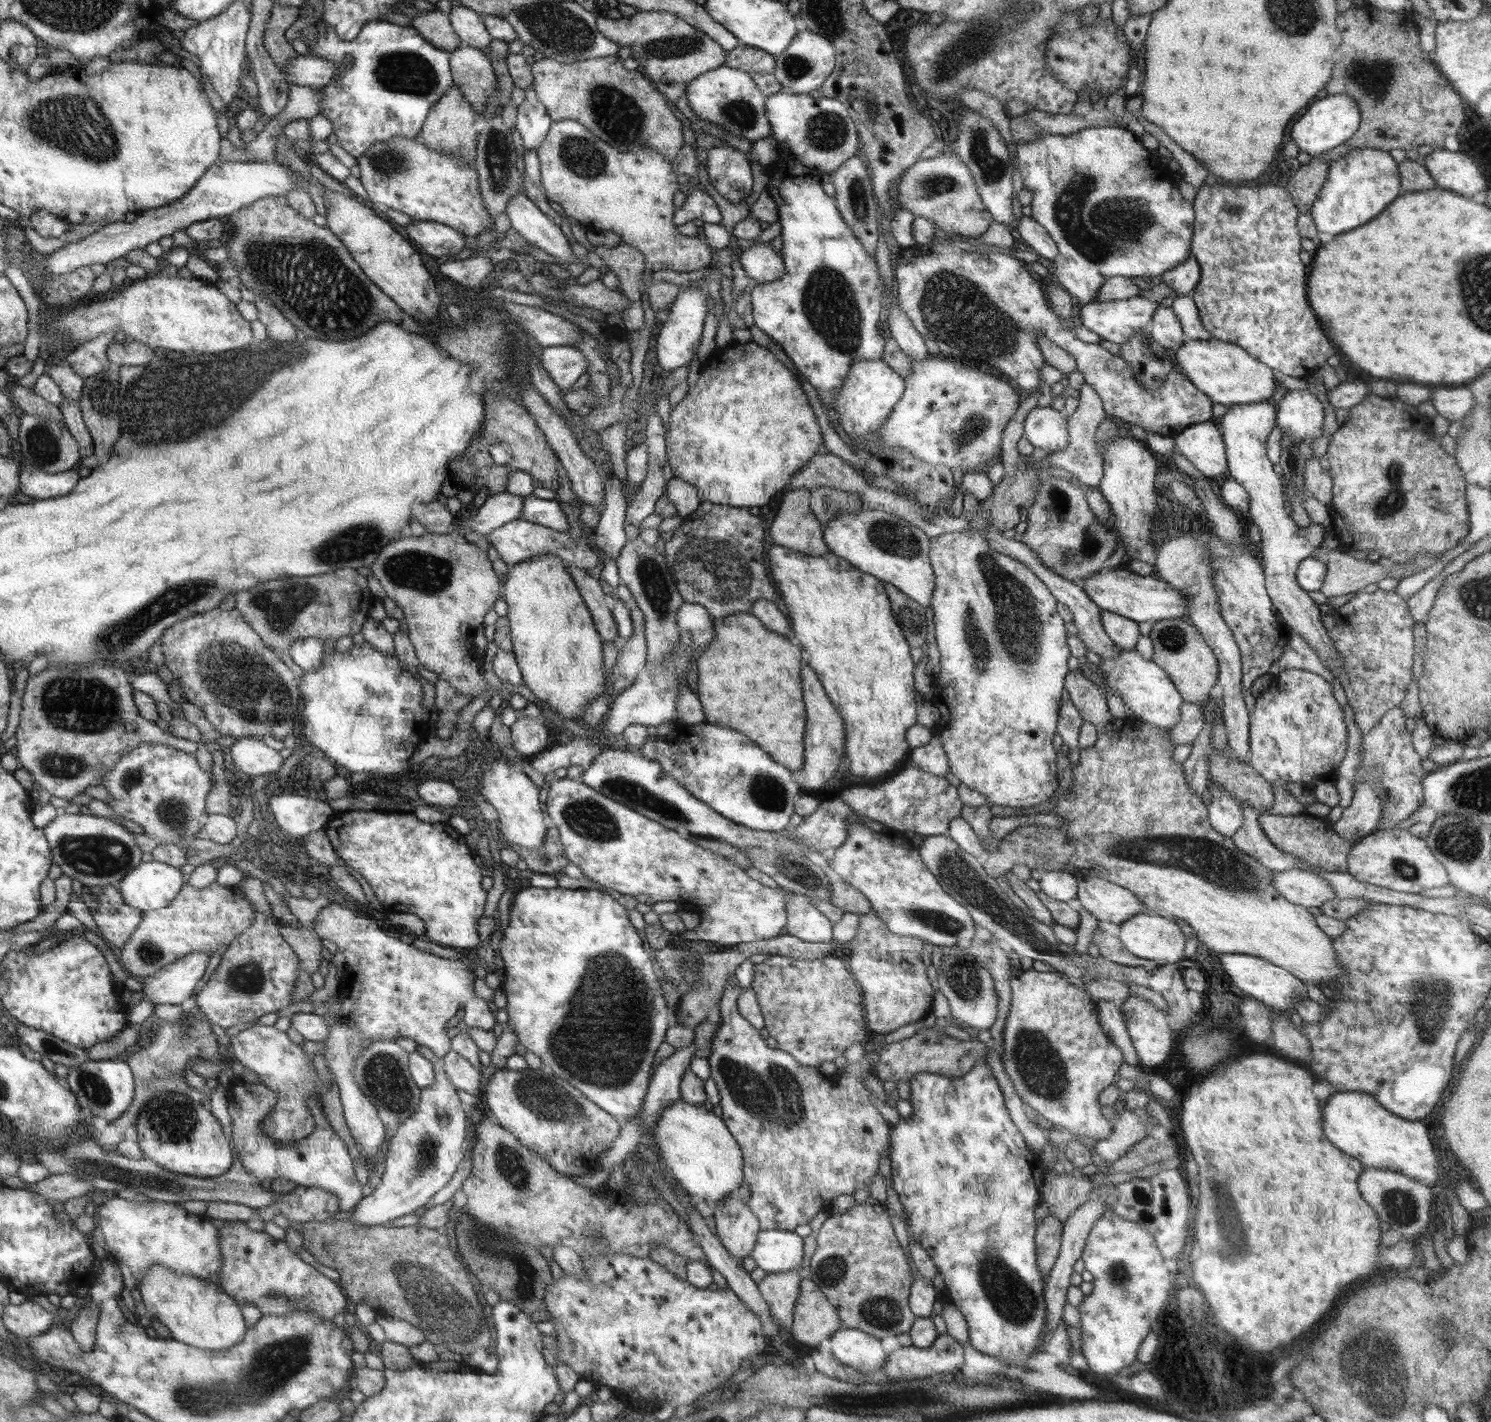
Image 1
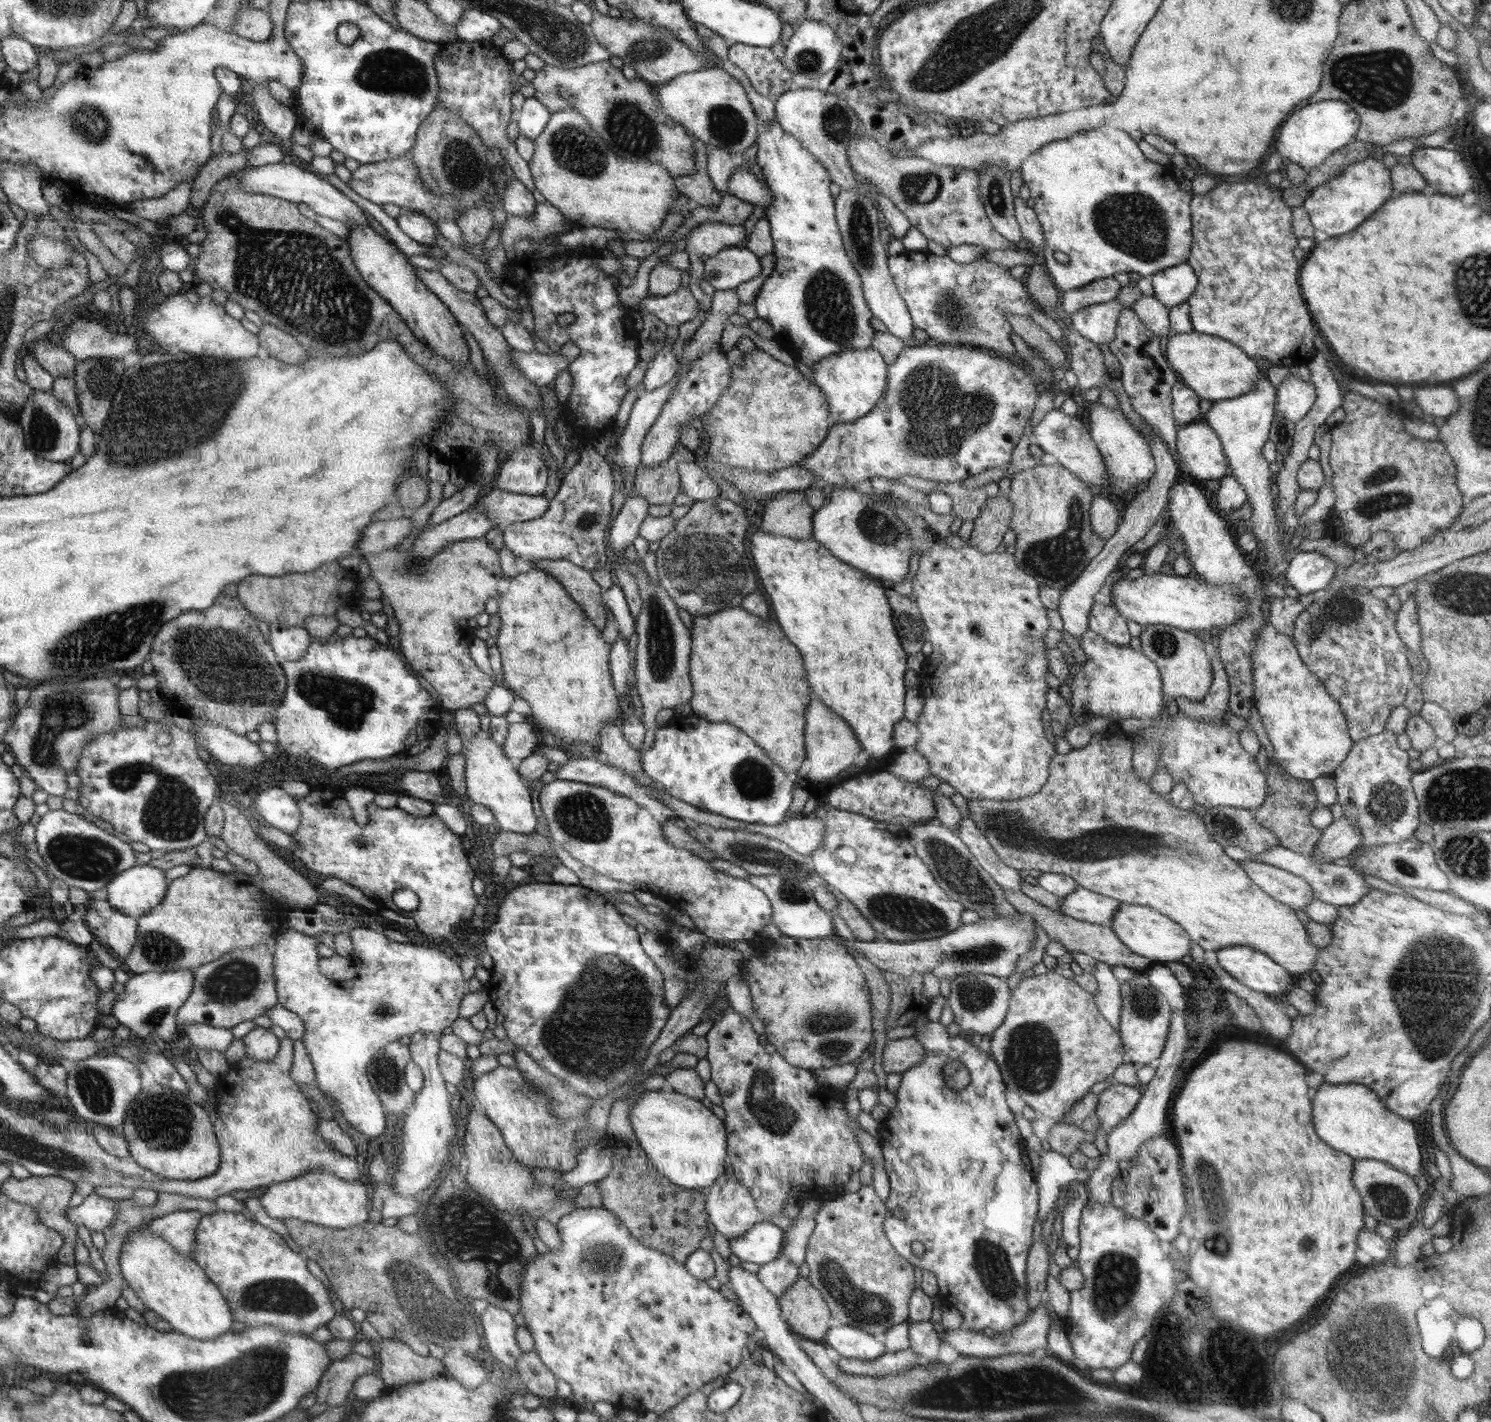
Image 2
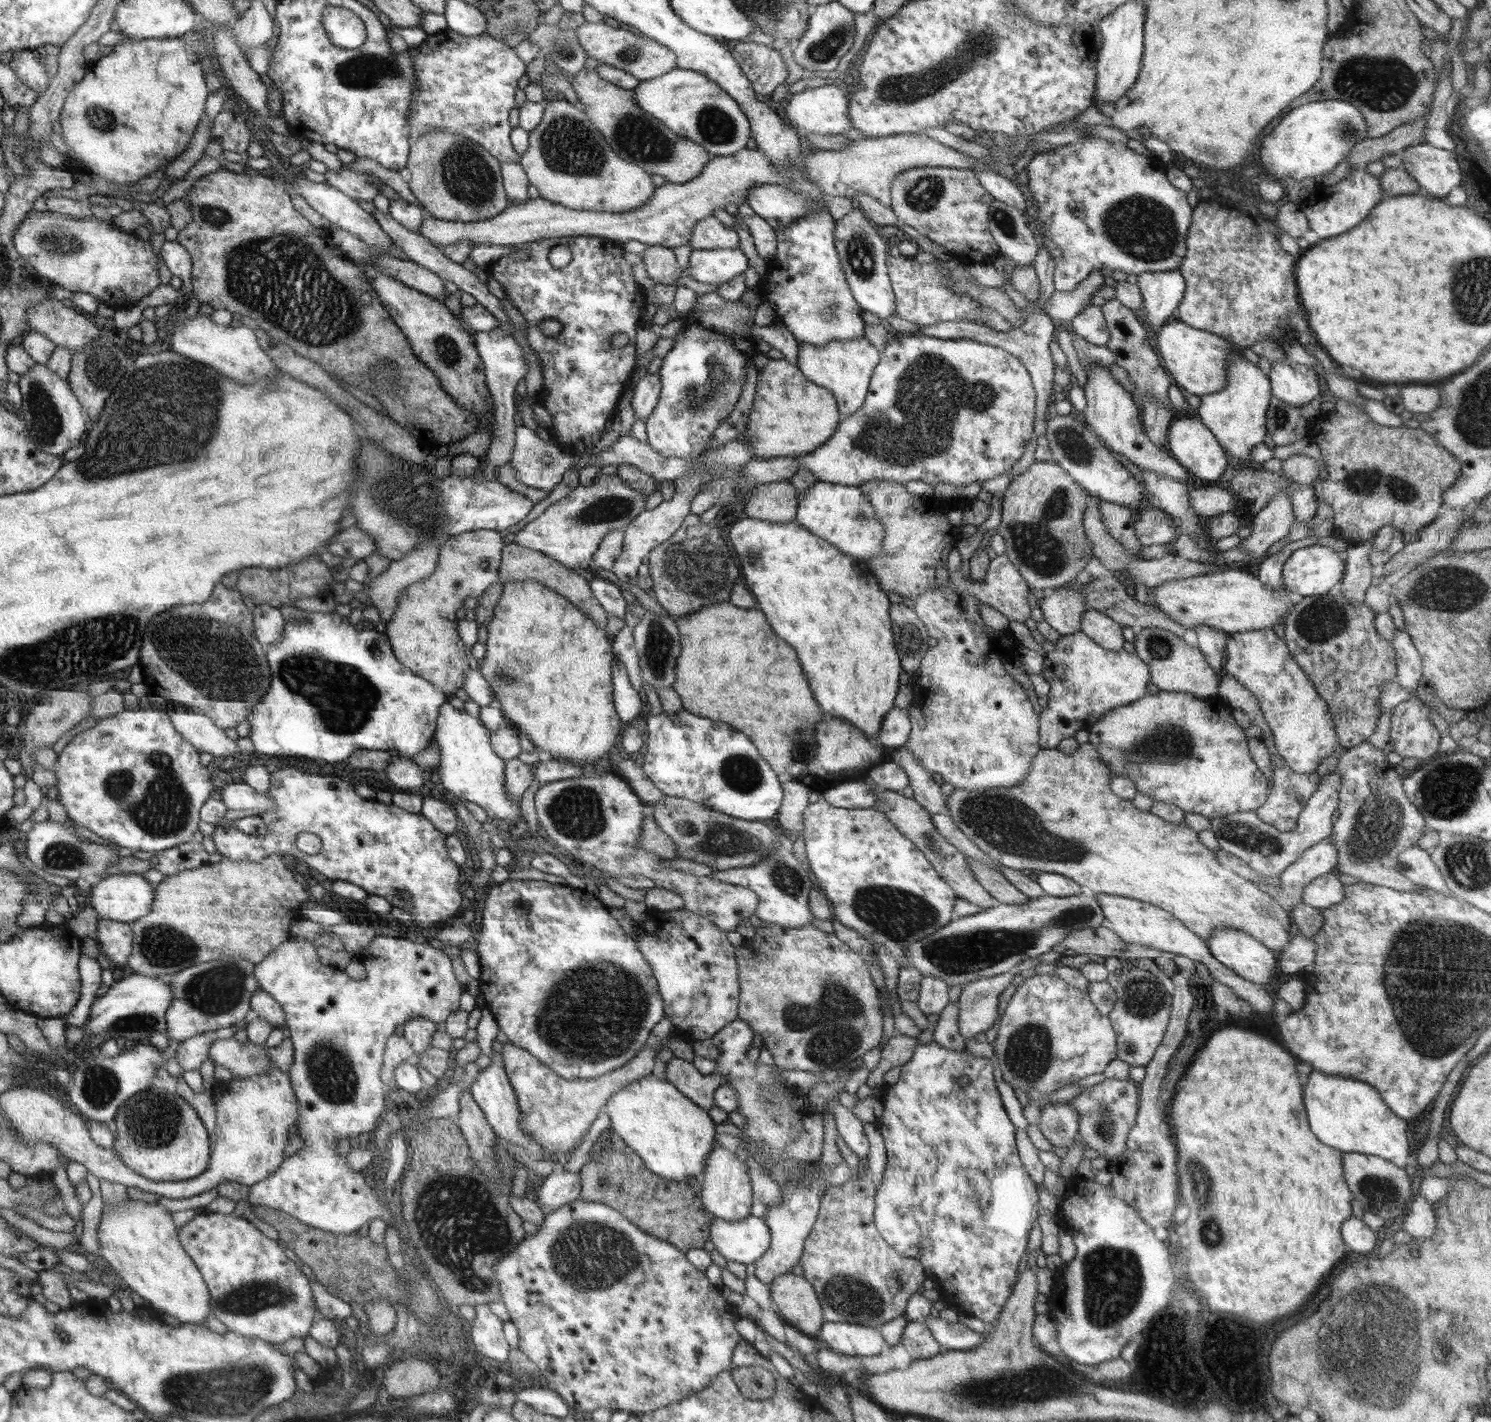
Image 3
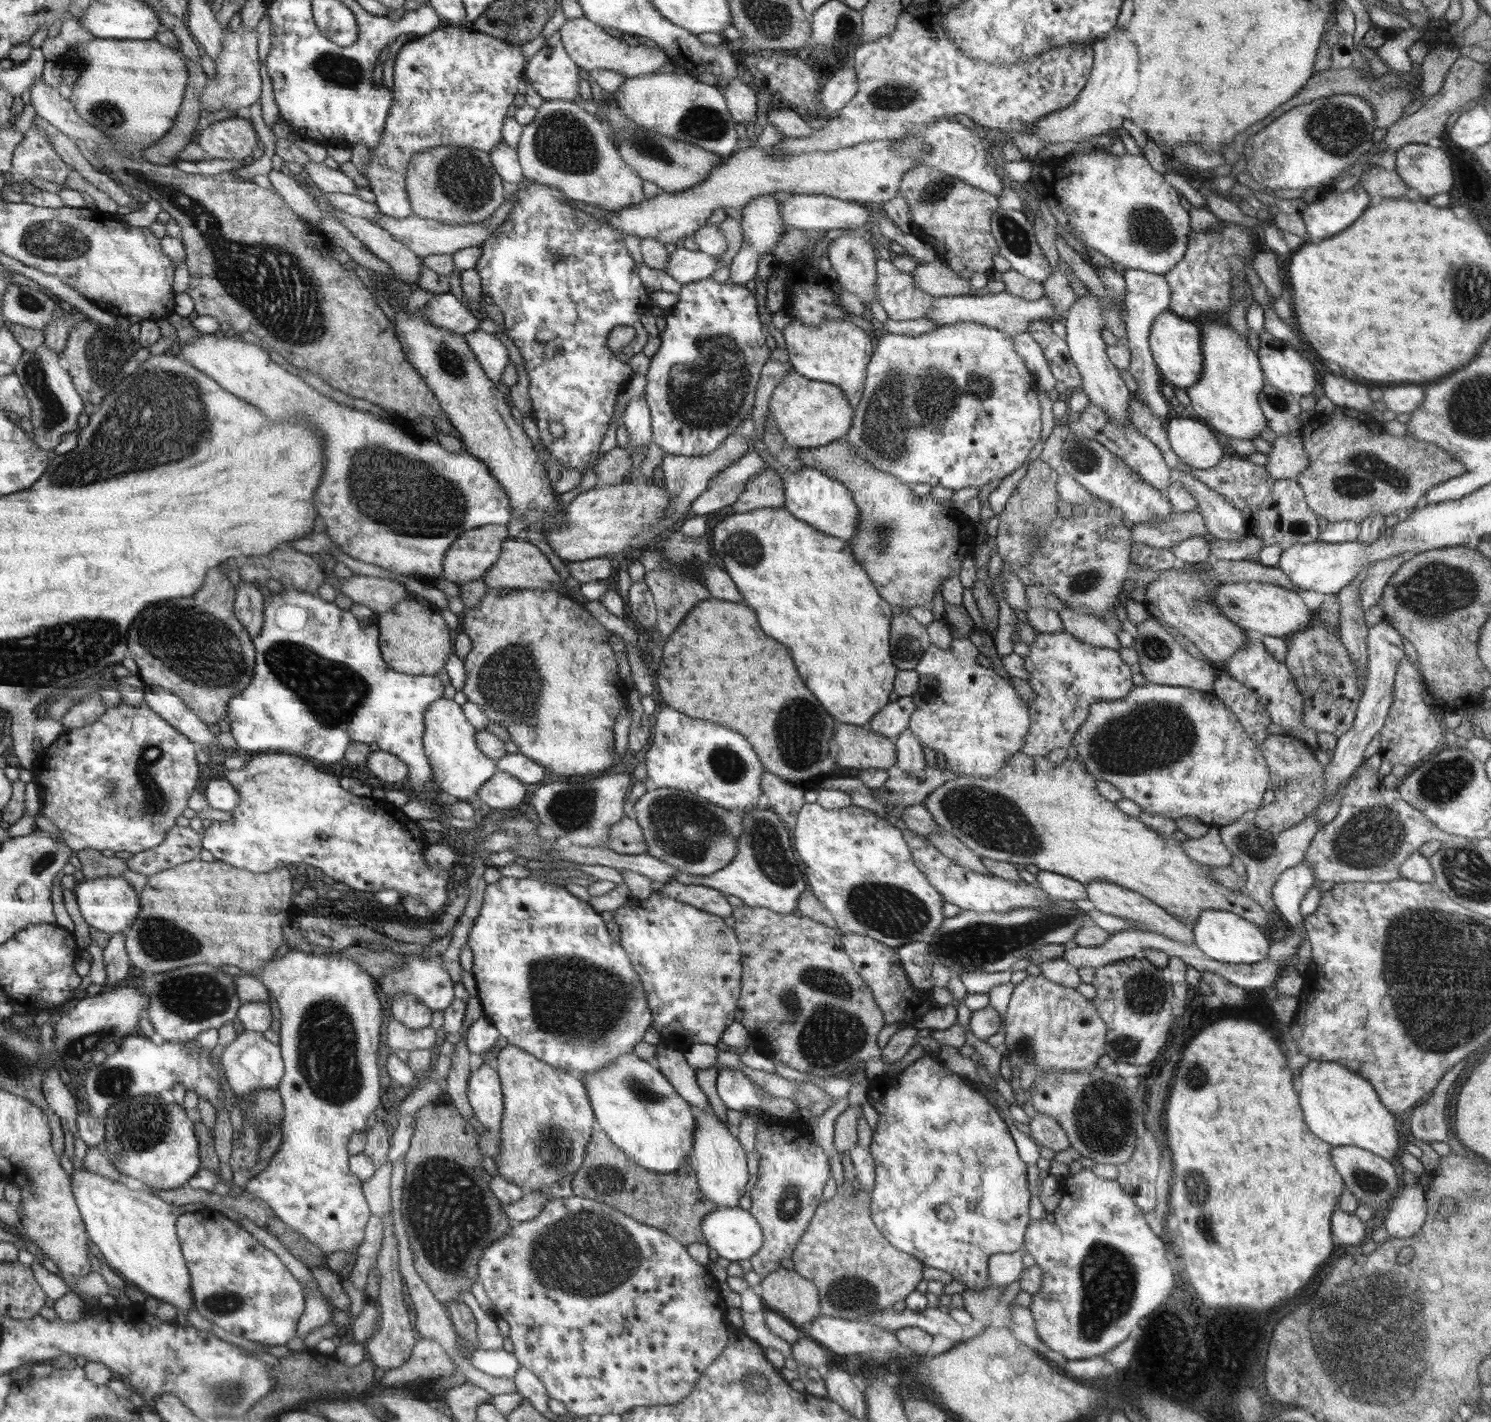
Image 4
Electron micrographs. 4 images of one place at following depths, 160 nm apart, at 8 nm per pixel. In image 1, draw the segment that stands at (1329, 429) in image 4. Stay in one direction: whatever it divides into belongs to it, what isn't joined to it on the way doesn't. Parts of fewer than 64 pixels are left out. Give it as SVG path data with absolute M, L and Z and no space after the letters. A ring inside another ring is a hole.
M1370 394L1364 397L1358 404L1350 409L1350 418L1342 423L1339 429L1333 433L1330 438L1325 458L1330 462L1331 474L1333 475L1333 497L1330 504L1331 524L1328 531L1332 531L1336 539L1347 550L1364 551L1376 550L1380 552L1383 562L1406 565L1406 562L1416 560L1418 556L1426 558L1441 557L1444 553L1450 552L1459 542L1464 543L1469 533L1470 523L1467 509L1467 500L1465 497L1465 488L1467 482L1464 473L1457 465L1456 459L1442 448L1435 438L1432 438L1431 428L1432 414L1418 406L1409 405L1402 402L1397 396L1394 398L1385 398Z

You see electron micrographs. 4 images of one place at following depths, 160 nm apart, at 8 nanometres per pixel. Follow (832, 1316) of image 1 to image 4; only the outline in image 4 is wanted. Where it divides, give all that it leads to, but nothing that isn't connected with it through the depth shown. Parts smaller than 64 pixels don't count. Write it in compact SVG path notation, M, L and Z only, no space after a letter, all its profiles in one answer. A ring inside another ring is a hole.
M777 1268L759 1282L758 1290L766 1308L780 1313L797 1327L822 1314L819 1287L794 1269Z

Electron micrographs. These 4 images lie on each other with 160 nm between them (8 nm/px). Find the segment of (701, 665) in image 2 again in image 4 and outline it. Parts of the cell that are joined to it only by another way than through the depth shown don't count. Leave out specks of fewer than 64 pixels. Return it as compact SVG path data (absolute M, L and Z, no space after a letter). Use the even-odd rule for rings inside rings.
M711 598L699 603L691 612L692 616L688 616L684 624L680 623L678 630L663 644L657 681L662 700L688 716L716 720L716 724L724 724L724 728L744 732L744 736L756 744L766 772L795 783L813 778L830 752L830 740L835 736L834 720L804 686L788 648L760 630L754 610L746 604Z

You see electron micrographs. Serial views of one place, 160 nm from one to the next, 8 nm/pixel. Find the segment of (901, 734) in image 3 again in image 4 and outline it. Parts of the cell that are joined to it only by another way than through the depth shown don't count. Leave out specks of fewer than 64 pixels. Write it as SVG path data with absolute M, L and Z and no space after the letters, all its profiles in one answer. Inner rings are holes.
M912 696L900 697L896 702L888 703L877 712L868 724L868 728L882 736L895 739L909 728L911 714L916 710Z

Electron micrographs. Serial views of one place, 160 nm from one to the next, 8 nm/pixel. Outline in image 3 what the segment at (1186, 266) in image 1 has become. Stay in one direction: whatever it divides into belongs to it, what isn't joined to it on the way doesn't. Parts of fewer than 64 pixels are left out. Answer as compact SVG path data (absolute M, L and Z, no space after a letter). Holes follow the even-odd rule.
M1175 269L1168 272L1141 272L1137 285L1142 293L1143 318L1148 330L1148 341L1154 344L1154 336L1163 325L1172 320L1186 290L1183 274Z

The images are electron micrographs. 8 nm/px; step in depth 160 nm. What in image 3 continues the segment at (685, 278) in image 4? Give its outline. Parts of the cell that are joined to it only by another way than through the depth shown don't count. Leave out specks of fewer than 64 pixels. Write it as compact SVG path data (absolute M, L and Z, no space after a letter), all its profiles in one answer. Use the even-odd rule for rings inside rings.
M739 248L694 250L689 257L688 276L704 285L719 286L749 268L746 255Z

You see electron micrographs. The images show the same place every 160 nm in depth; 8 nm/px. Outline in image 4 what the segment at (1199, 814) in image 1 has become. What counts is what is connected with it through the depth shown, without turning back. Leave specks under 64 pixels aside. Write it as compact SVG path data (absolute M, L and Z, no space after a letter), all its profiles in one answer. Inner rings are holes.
M1022 752L1013 754L1004 763L1002 768L999 768L994 774L982 775L982 776L968 776L968 775L956 775L956 777L948 782L945 782L942 786L939 786L931 792L925 800L923 805L928 809L932 819L942 826L946 831L951 832L956 838L959 838L968 848L971 848L978 856L994 859L1000 862L1014 863L1020 865L1034 864L1039 870L1050 871L1087 885L1090 881L1106 881L1119 884L1121 887L1129 888L1130 890L1138 892L1142 896L1149 898L1152 902L1158 904L1163 909L1168 910L1169 913L1178 914L1188 920L1190 925L1195 924L1195 920L1198 915L1205 910L1223 910L1233 912L1235 915L1243 916L1251 923L1254 923L1262 930L1270 926L1270 920L1275 916L1271 912L1266 912L1265 908L1261 906L1255 900L1252 900L1251 896L1244 894L1242 887L1239 890L1231 890L1226 888L1215 880L1214 876L1209 874L1209 866L1204 864L1198 864L1195 860L1192 860L1181 848L1181 842L1176 840L1176 837L1162 836L1159 832L1156 832L1144 825L1138 818L1126 815L1120 809L1118 809L1116 803L1106 800L1096 790L1097 778L1092 776L1092 773L1088 772L1083 762L1078 757L1075 761L1072 759L1064 760L1060 764L1054 764L1048 760L1046 756L1028 756Z

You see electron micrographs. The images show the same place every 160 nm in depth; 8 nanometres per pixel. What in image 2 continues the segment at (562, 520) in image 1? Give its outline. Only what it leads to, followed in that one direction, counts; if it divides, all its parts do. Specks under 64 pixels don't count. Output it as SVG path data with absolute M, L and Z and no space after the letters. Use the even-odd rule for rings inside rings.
M492 489L490 492L483 495L479 499L477 505L473 504L472 507L478 506L481 506L481 508L485 510L485 516L487 516L487 518L489 518L489 520L491 520L491 522L493 522L496 527L501 528L503 525L508 525L515 522L526 522L527 520L539 519L540 516L548 511L548 508L550 506L550 500L546 499L543 494L538 496L530 496L524 493L511 493L500 489Z

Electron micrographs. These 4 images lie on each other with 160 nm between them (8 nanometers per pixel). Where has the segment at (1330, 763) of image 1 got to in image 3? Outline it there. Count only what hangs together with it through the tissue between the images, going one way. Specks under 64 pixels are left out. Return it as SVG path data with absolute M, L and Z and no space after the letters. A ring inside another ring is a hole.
M1272 628L1229 634L1225 654L1223 672L1238 680L1257 698L1264 718L1273 732L1273 739L1278 752L1293 771L1304 774L1312 772L1316 770L1324 757L1341 753L1344 750L1344 746L1339 743L1336 736L1335 726L1331 721L1331 716L1329 716L1326 702L1320 698L1319 693L1314 689L1314 684L1308 679L1306 672L1296 664L1287 644L1278 639Z

